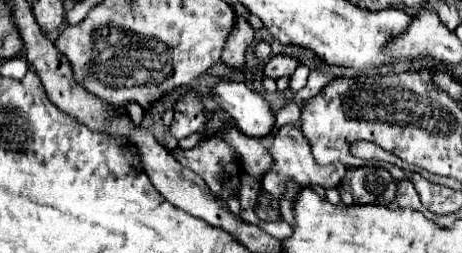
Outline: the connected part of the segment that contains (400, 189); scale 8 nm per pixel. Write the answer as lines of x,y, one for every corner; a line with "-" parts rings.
401,180
397,184
397,196
395,202
399,204
399,208
413,208
413,210
421,210
421,202
419,196
413,188
413,184
409,180

